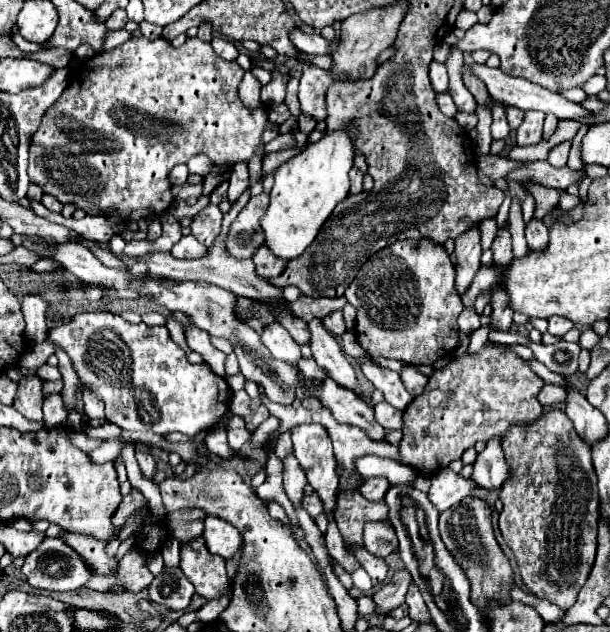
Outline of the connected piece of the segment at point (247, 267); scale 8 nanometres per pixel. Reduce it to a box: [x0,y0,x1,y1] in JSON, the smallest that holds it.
[122,187,282,301]

